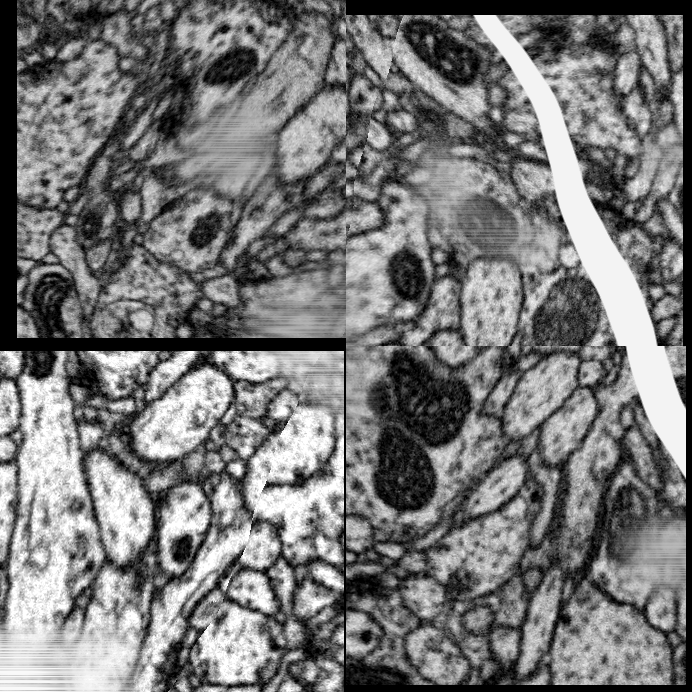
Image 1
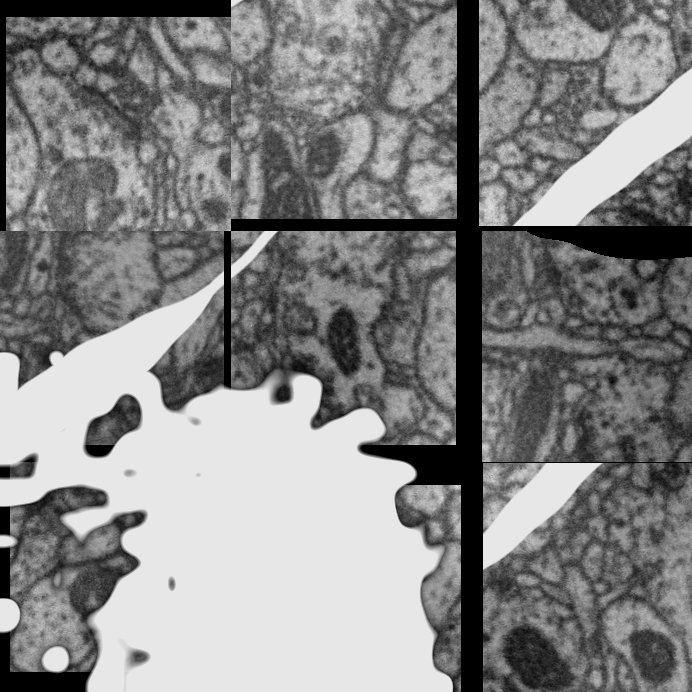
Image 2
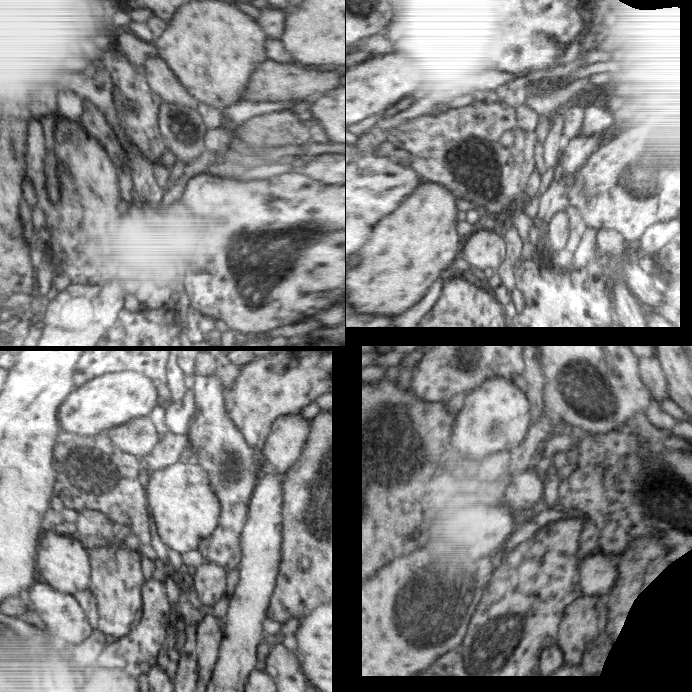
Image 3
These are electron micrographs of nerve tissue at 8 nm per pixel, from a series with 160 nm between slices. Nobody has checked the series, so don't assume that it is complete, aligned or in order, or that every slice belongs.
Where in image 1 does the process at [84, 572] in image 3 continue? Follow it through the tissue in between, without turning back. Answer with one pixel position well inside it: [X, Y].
[184, 521]

